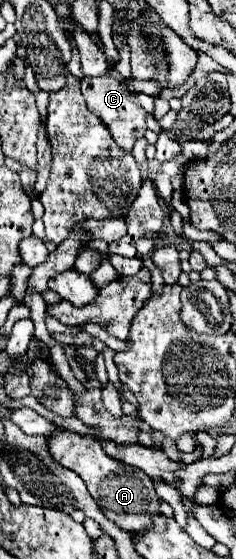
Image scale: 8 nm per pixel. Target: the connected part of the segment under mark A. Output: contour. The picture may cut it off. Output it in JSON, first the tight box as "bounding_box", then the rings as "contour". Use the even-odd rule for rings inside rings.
{"bounding_box":[47,429,159,533],"contour":[[[55,429],[47,437],[47,445],[51,457],[65,469],[75,471],[85,481],[95,503],[121,529],[127,529],[131,533],[143,533],[143,529],[151,525],[151,517],[159,513],[159,495],[155,493],[153,483],[141,469],[123,465],[117,459],[109,457],[105,449],[99,445],[99,441],[91,435],[79,435],[67,429]]]}

